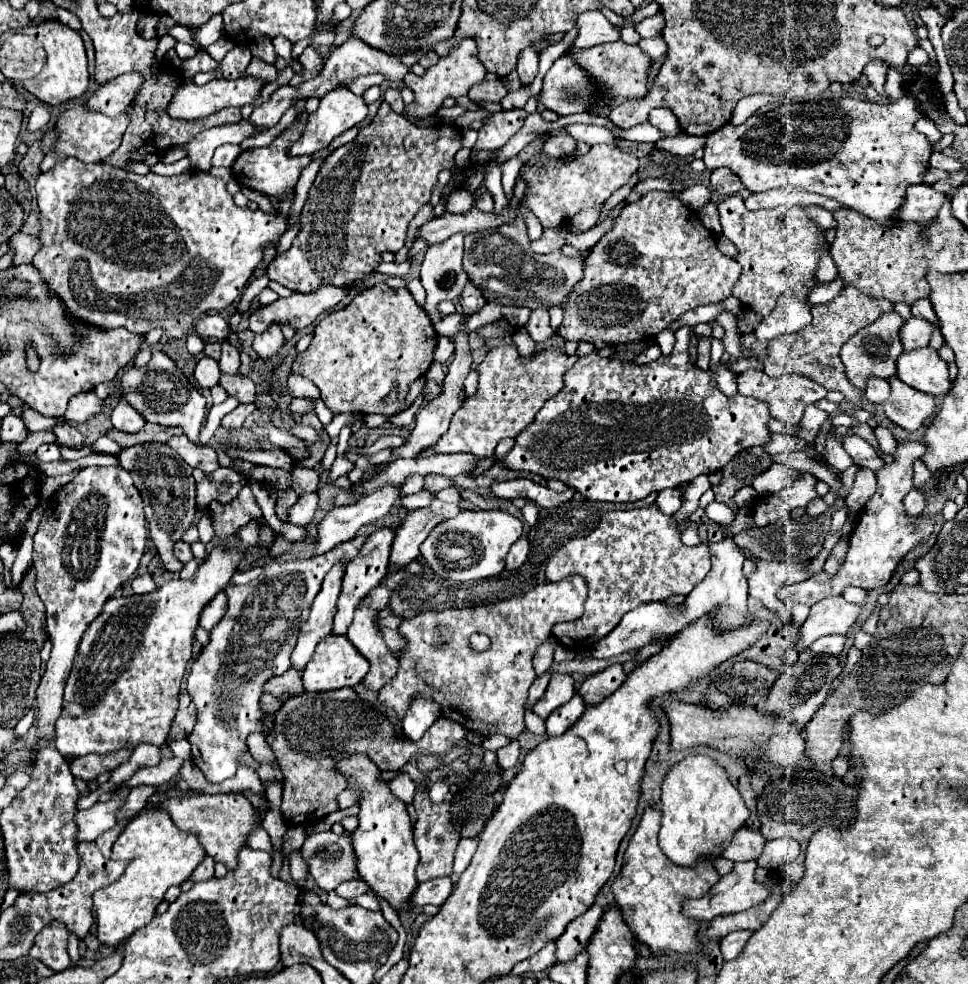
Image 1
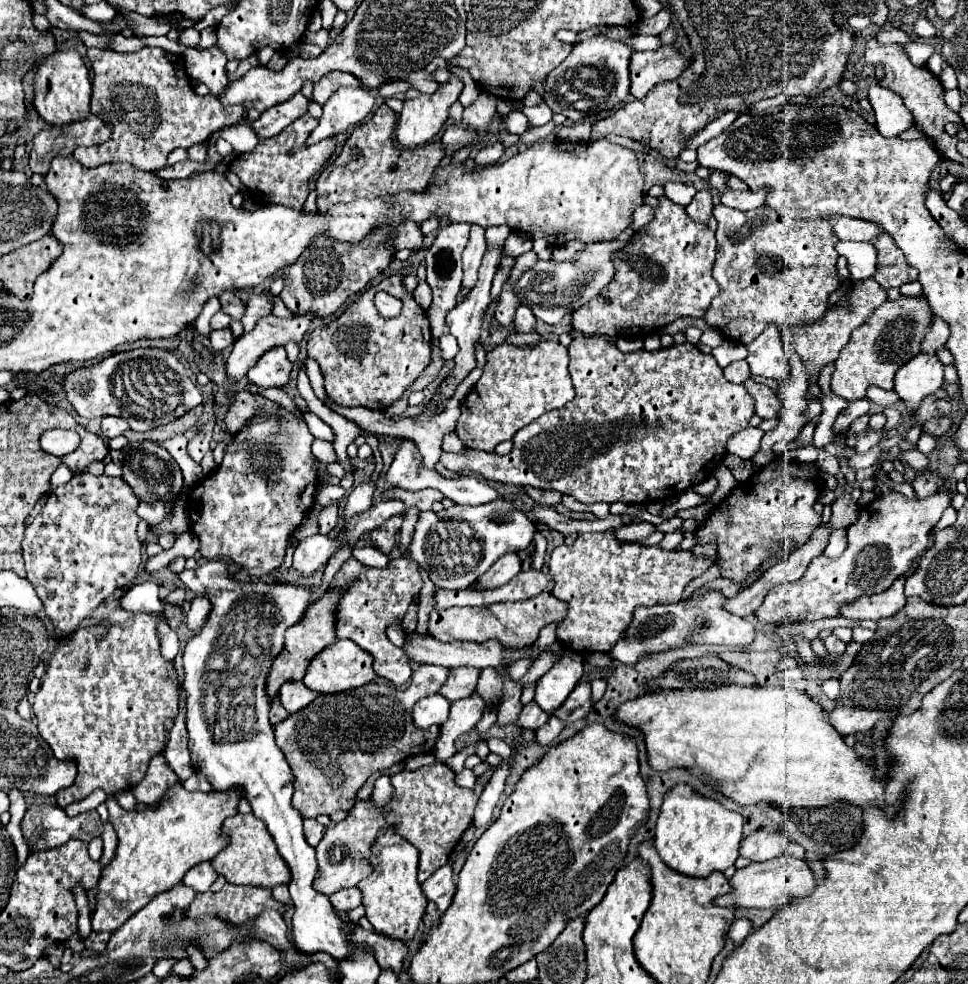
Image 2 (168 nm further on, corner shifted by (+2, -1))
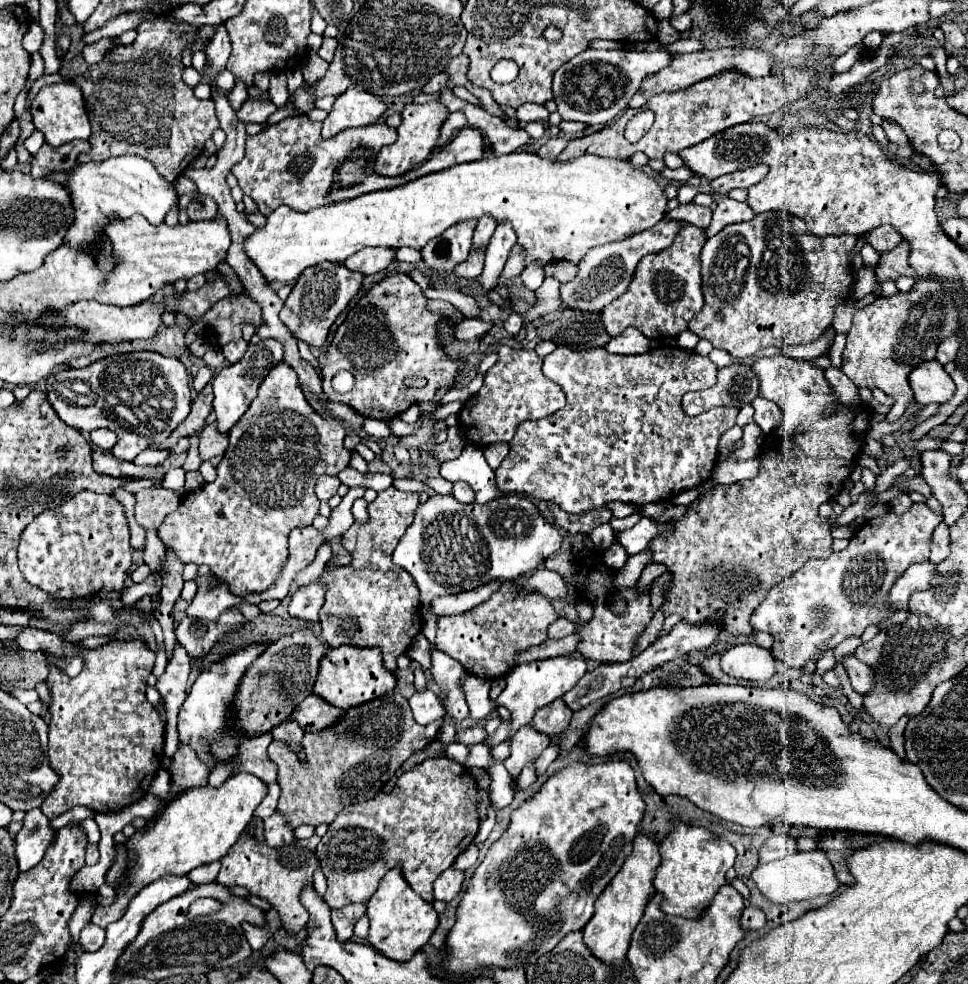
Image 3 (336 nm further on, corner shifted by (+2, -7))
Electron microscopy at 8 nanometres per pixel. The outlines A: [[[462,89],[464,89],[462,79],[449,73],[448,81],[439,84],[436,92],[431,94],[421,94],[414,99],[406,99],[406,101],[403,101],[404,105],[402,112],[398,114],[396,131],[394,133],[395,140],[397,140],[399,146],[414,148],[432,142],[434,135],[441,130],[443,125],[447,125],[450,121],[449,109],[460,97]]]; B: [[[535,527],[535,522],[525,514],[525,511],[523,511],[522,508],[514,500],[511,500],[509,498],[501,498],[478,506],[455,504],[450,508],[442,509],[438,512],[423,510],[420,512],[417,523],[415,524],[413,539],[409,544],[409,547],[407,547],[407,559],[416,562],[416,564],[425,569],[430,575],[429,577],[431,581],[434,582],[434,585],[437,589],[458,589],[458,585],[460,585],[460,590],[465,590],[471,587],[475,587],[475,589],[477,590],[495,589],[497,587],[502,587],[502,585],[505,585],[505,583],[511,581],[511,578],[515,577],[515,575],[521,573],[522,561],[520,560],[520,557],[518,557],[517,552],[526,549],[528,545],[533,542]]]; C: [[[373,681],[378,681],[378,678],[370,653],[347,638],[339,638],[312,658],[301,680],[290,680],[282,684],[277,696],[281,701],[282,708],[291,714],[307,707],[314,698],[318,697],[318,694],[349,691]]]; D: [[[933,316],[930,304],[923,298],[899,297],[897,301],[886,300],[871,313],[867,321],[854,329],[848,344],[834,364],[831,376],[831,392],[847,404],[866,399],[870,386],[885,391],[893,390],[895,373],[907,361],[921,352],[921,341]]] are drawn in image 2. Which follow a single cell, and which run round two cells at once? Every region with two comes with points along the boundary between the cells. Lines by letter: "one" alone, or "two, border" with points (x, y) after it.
A: one
B: two, border (516, 553), (508, 552), (504, 554), (474, 582), (474, 586)
C: two, border (301, 680), (308, 688), (319, 693)
D: one

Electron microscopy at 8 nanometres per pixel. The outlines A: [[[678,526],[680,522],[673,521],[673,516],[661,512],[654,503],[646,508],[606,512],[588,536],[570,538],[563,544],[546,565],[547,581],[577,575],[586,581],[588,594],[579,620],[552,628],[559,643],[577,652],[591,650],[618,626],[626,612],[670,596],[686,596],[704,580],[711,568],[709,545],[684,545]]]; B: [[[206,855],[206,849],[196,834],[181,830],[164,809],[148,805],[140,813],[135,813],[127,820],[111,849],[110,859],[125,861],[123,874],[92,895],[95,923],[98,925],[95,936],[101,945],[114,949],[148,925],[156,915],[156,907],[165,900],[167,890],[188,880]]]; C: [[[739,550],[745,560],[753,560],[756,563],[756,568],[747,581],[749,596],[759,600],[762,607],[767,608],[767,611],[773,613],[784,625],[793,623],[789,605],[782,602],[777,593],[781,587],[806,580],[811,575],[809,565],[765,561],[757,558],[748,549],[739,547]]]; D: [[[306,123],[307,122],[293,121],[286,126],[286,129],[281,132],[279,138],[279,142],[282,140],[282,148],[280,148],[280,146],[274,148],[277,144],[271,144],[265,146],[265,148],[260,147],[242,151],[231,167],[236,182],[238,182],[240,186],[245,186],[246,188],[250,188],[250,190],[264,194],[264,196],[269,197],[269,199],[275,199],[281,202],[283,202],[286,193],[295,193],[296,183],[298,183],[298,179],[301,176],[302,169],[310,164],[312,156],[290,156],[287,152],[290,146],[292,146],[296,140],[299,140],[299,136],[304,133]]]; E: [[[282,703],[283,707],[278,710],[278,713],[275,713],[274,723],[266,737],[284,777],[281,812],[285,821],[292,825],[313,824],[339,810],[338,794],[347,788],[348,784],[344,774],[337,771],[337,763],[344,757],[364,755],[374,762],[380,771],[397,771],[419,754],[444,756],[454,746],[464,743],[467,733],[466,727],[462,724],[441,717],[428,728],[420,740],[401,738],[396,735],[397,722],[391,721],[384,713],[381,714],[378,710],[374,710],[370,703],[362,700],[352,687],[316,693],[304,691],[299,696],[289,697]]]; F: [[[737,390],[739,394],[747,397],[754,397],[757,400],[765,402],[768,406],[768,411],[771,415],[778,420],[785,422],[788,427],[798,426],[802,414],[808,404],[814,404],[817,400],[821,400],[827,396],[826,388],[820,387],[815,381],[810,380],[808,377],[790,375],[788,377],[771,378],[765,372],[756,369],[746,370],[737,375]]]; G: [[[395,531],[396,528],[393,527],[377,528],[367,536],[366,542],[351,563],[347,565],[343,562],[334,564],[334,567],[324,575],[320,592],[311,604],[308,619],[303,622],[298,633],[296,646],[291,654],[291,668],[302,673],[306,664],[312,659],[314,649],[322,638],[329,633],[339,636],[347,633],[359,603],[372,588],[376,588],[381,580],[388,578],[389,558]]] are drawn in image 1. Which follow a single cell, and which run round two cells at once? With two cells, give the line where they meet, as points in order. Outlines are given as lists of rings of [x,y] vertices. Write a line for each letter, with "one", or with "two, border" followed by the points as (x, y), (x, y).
A: one
B: one
C: one
D: one
E: one
F: one
G: two, border (346, 565), (342, 573), (340, 591), (335, 603), (331, 632)

